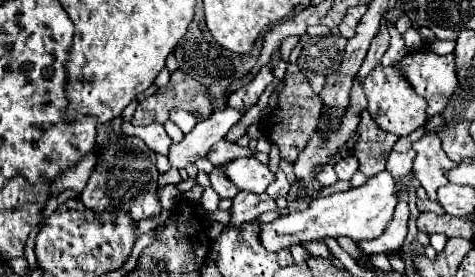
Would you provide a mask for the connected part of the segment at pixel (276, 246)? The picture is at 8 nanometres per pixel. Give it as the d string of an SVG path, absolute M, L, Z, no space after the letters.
M385 170L367 180L361 188L351 188L347 192L319 196L311 200L309 208L303 212L289 212L279 216L269 224L261 224L259 240L271 252L279 252L283 248L291 248L291 244L307 244L307 242L323 242L325 238L339 238L347 236L351 240L373 240L377 238L389 224L393 210L397 204L395 196L395 180Z

